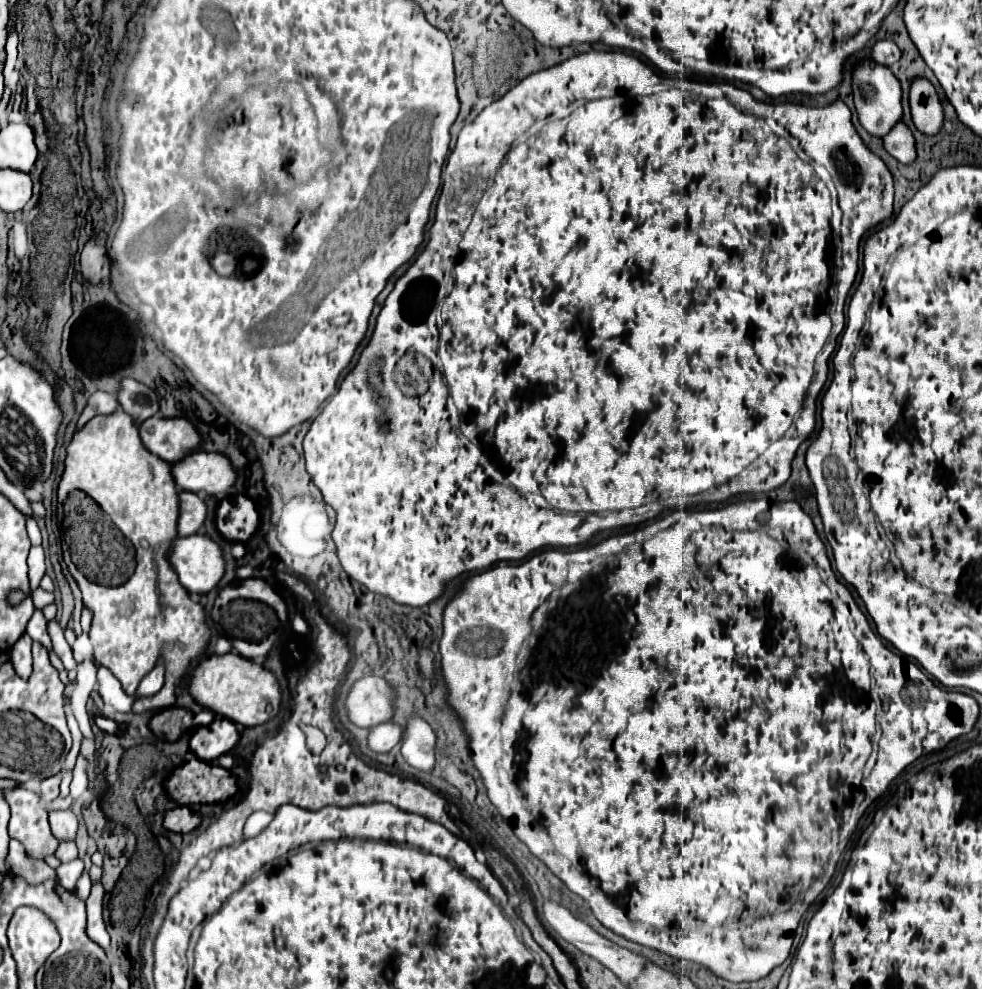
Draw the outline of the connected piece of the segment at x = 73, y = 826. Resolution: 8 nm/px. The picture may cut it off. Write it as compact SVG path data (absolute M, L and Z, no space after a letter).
M50 810L50 828L58 840L68 840L76 836L78 816L72 810Z

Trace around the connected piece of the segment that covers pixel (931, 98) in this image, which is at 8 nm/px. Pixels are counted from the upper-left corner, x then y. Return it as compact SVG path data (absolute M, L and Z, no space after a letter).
M916 78L910 88L910 110L914 126L926 134L934 136L944 126L944 110L936 88L926 78Z

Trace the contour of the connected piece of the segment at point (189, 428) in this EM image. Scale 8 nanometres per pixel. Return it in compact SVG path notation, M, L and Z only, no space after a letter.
M148 418L140 424L144 446L162 460L176 464L202 446L200 430L188 418Z

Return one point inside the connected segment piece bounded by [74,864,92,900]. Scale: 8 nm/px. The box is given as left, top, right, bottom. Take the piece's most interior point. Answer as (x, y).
(82, 890)

